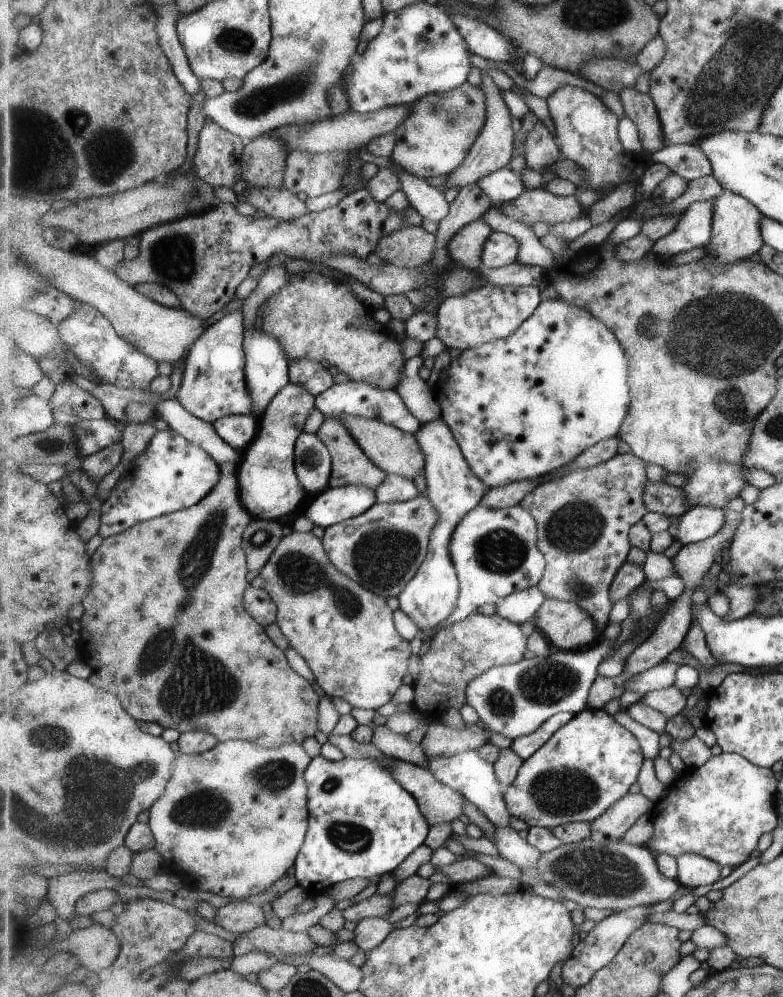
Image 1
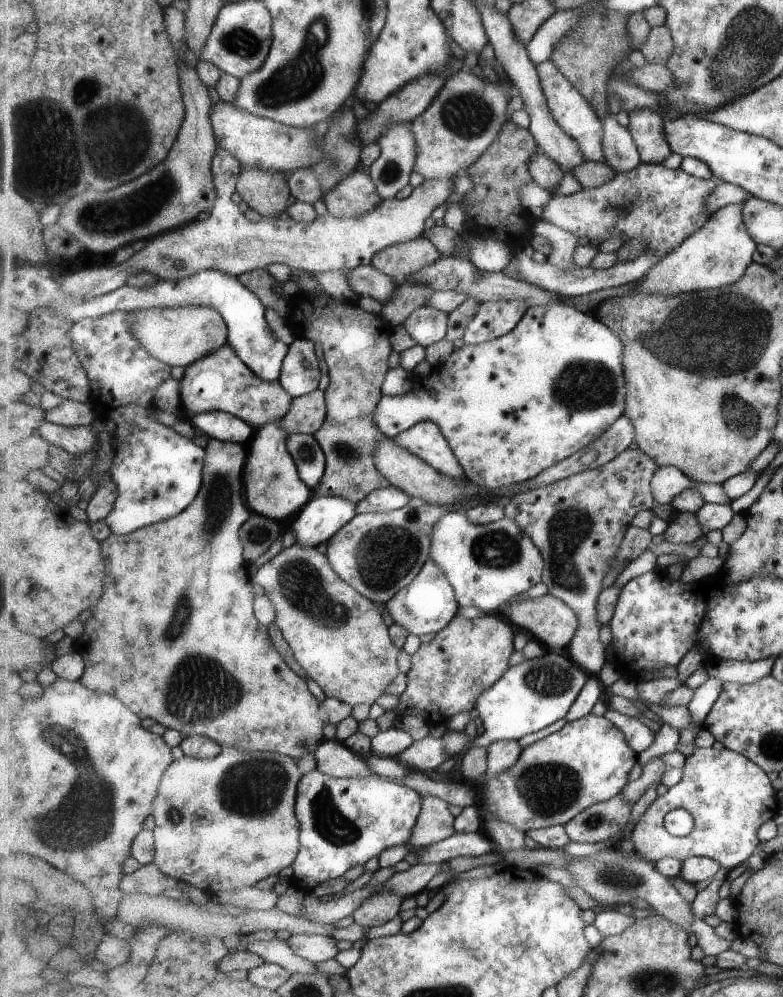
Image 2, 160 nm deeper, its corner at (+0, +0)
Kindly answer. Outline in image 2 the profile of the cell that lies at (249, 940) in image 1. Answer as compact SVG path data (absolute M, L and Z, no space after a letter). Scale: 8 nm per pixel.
M297 933L291 934L287 941L295 954L315 964L329 958L335 959L341 952L337 948L337 939L329 935Z

